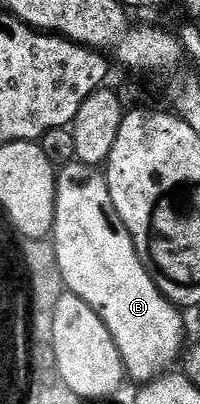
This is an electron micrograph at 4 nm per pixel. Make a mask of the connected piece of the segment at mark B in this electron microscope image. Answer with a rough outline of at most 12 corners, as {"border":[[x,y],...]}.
{"border":[[58,170],[53,248],[130,380],[184,356],[106,176]]}

